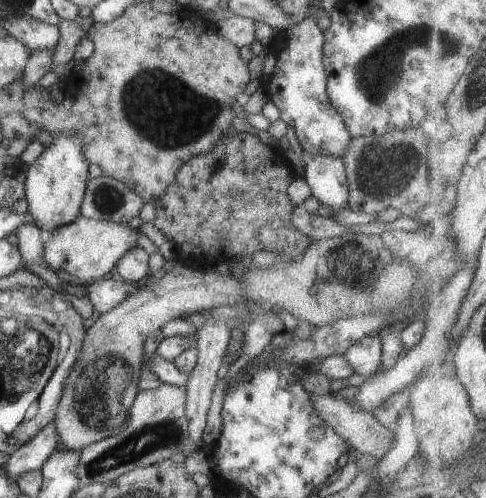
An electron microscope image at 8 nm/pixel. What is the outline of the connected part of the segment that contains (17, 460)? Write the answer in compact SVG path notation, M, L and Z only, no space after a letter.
M54 421L39 430L27 443L19 446L8 456L7 462L1 466L5 476L16 482L17 476L29 470L41 470L45 460L57 449L57 434Z

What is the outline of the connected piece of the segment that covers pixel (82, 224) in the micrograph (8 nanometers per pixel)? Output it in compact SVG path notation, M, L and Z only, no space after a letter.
M78 217L44 237L41 258L52 272L63 271L75 277L78 284L89 284L108 276L117 260L127 250L135 247L137 233L138 230L129 228L127 224L117 224L117 222L113 224L113 222Z

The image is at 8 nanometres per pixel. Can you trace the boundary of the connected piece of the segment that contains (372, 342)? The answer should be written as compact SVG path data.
M367 334L361 339L352 340L343 356L354 373L367 378L379 365L381 348L380 335Z

